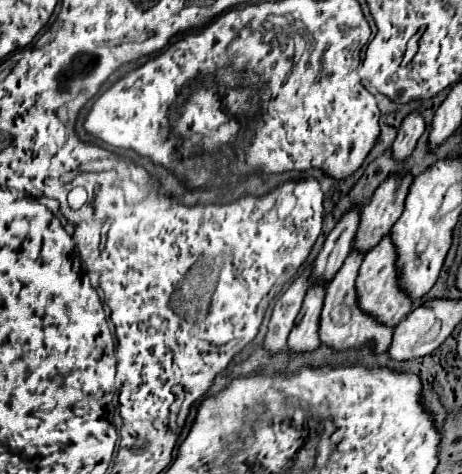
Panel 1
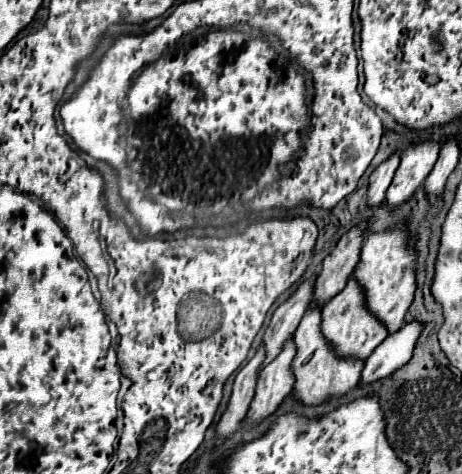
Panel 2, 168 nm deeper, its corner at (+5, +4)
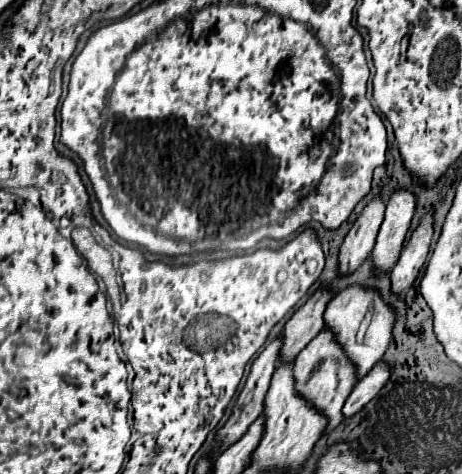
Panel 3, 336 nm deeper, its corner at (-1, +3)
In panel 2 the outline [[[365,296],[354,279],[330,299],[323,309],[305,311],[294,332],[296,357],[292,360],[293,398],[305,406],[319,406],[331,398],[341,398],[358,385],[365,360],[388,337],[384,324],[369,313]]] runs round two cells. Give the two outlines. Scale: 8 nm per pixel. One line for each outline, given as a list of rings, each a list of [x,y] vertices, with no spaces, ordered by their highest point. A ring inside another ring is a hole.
[[[351,278],[347,281],[345,288],[331,298],[322,309],[321,334],[335,351],[336,356],[362,359],[365,363],[376,346],[388,337],[384,324],[372,316],[365,307],[365,300],[361,287]]]
[[[322,309],[305,311],[299,327],[294,332],[293,343],[296,346],[296,357],[292,360],[294,384],[290,390],[293,398],[305,406],[319,406],[331,398],[341,398],[358,385],[364,362],[362,359],[341,358],[335,355],[330,344],[321,334]]]

